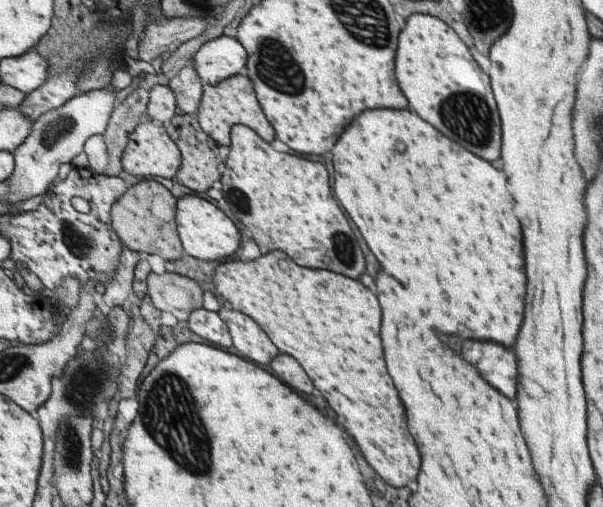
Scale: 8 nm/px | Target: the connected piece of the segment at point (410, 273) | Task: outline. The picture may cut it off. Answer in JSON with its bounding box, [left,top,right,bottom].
[334,109,524,347]

